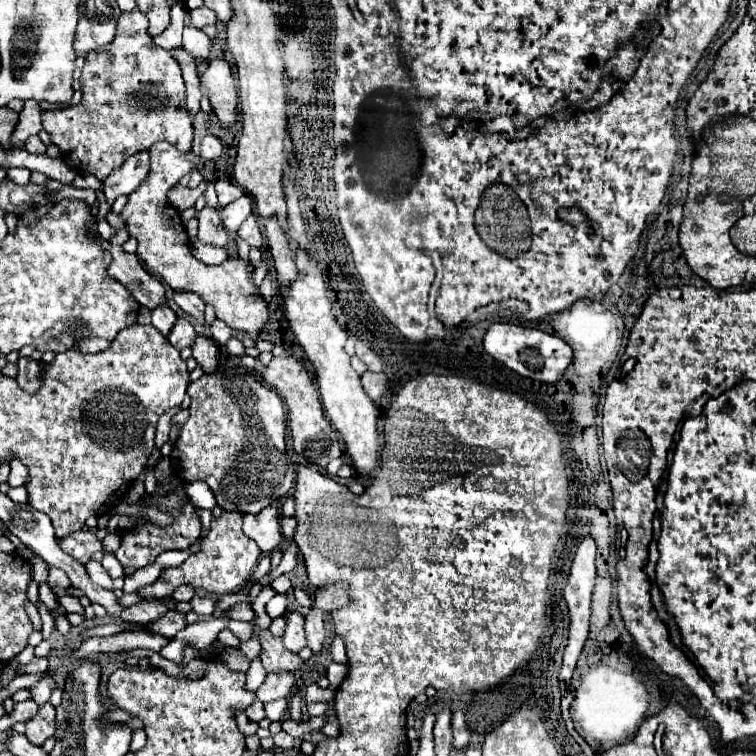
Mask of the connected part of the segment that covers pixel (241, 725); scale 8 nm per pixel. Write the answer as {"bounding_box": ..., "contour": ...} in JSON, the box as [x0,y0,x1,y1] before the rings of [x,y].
{"bounding_box":[236,713,259,736],"contour":[[[244,713],[238,714],[236,716],[236,723],[239,730],[246,736],[246,735],[253,735],[256,734],[257,730],[259,729],[259,725],[256,722],[251,721]]]}

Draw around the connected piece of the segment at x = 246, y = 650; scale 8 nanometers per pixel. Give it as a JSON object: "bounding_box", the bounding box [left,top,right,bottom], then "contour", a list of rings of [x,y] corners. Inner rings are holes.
{"bounding_box":[240,637,262,661],"contour":[[[252,637],[250,641],[242,643],[242,645],[240,645],[240,651],[242,651],[250,661],[258,659],[258,657],[260,657],[260,651],[262,651],[259,637]]]}

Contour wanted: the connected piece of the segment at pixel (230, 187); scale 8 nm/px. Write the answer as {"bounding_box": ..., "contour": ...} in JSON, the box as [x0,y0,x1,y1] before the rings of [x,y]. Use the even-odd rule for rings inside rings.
{"bounding_box":[216,181,244,207],"contour":[[[216,181],[216,193],[218,193],[218,201],[220,201],[220,207],[226,207],[228,203],[236,201],[238,197],[244,195],[242,187],[234,185],[234,183],[228,183],[228,181]]]}

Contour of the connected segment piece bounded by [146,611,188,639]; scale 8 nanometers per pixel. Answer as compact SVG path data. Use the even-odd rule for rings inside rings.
M168 611L164 617L160 617L158 621L146 625L152 633L160 633L164 637L174 637L178 631L186 629L188 627L188 621L186 621L186 615L184 613L178 613L178 611Z

